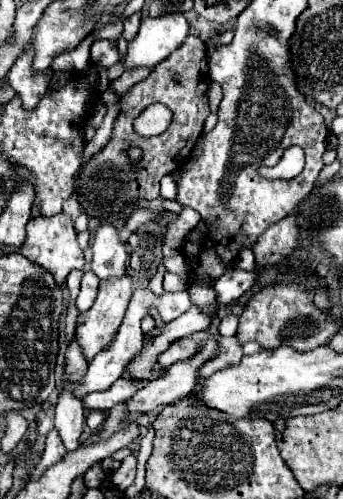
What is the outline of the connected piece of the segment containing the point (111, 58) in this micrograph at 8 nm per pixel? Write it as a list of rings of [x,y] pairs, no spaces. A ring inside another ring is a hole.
[[[109,40],[95,41],[90,48],[90,59],[93,63],[109,68],[119,61],[119,50]]]

